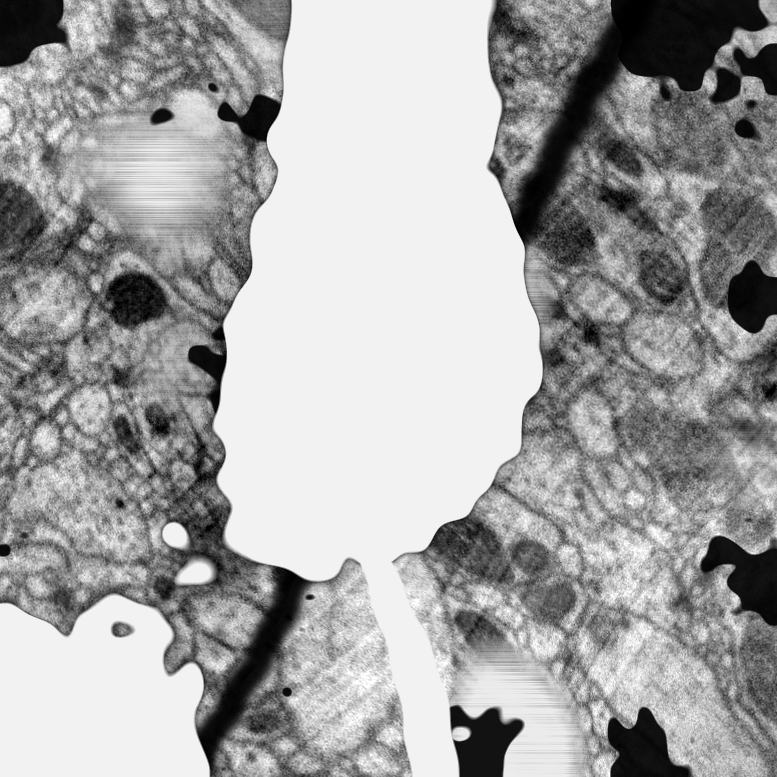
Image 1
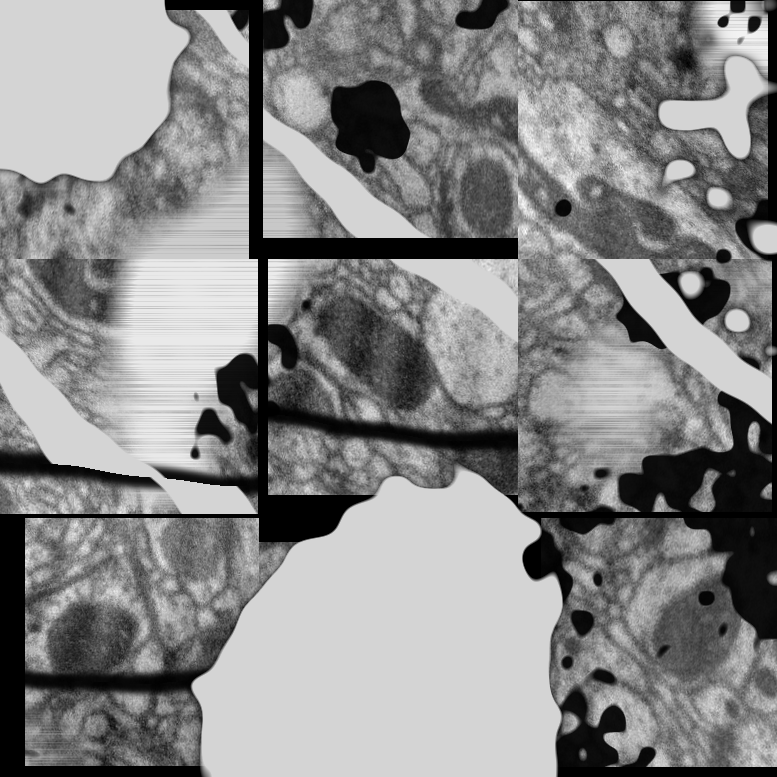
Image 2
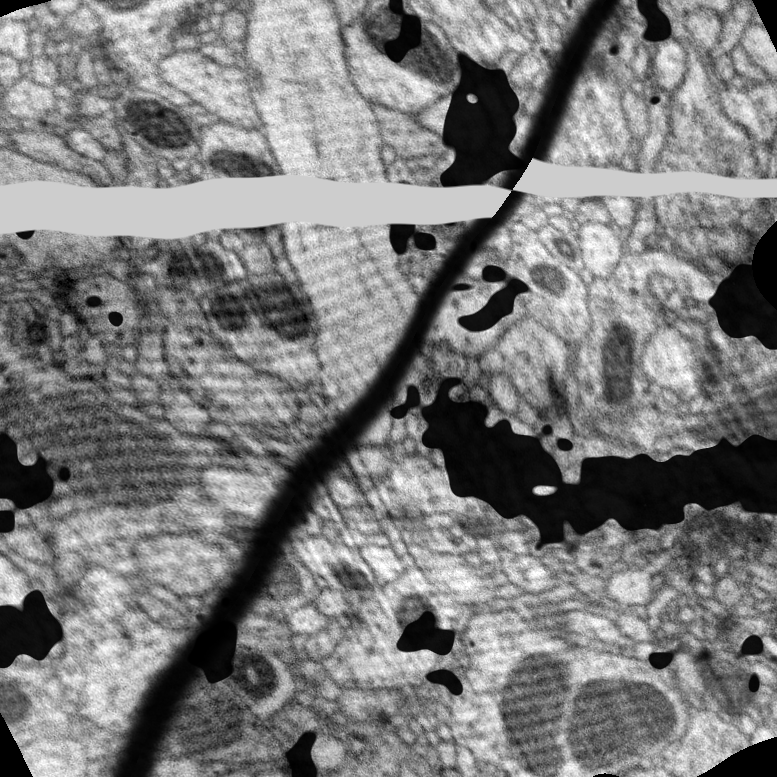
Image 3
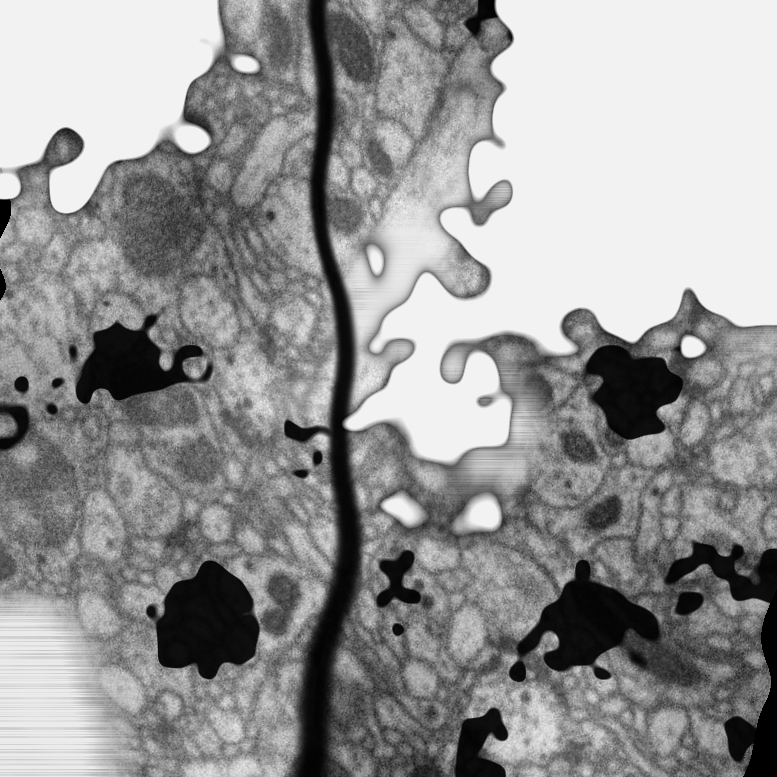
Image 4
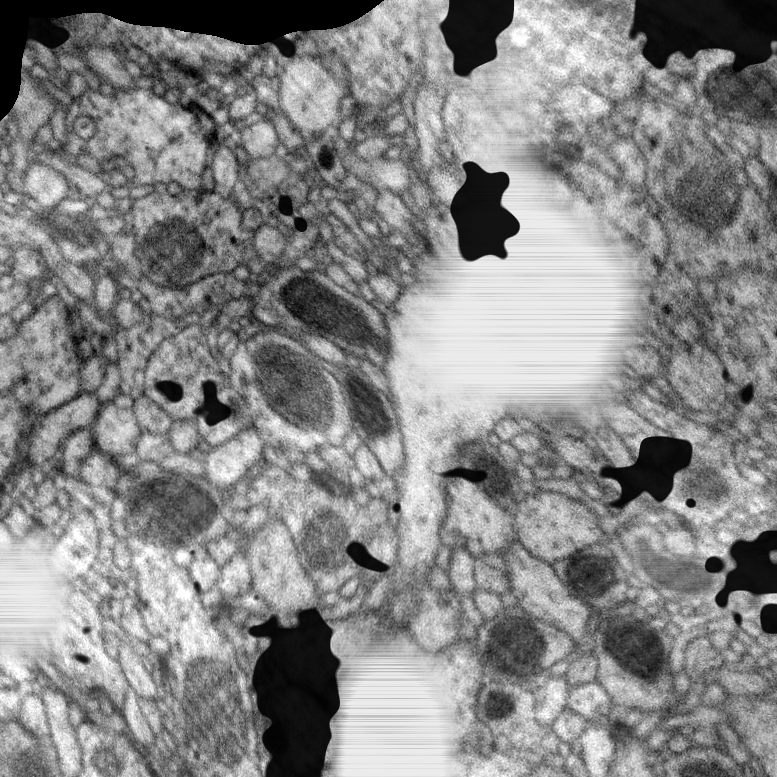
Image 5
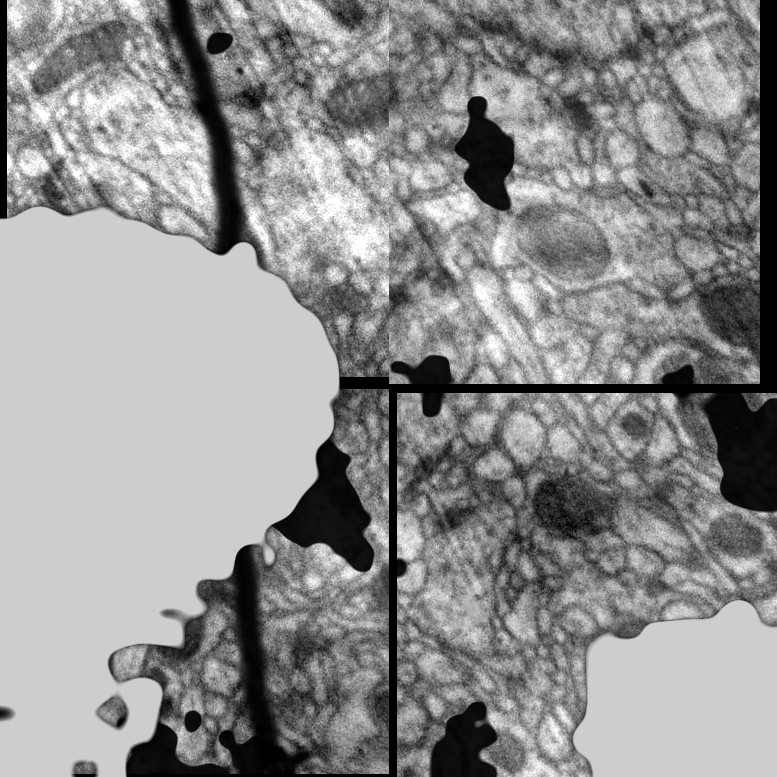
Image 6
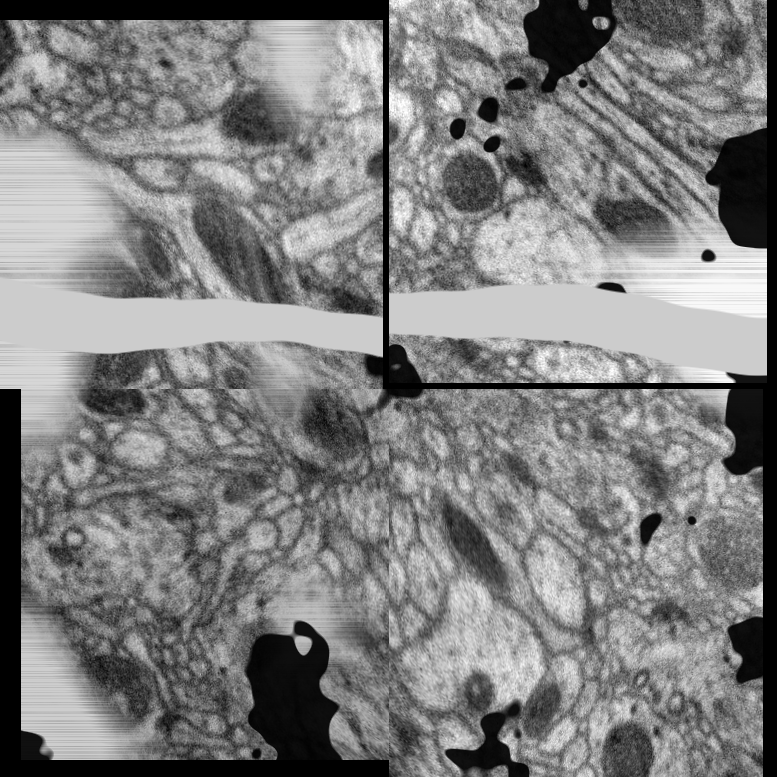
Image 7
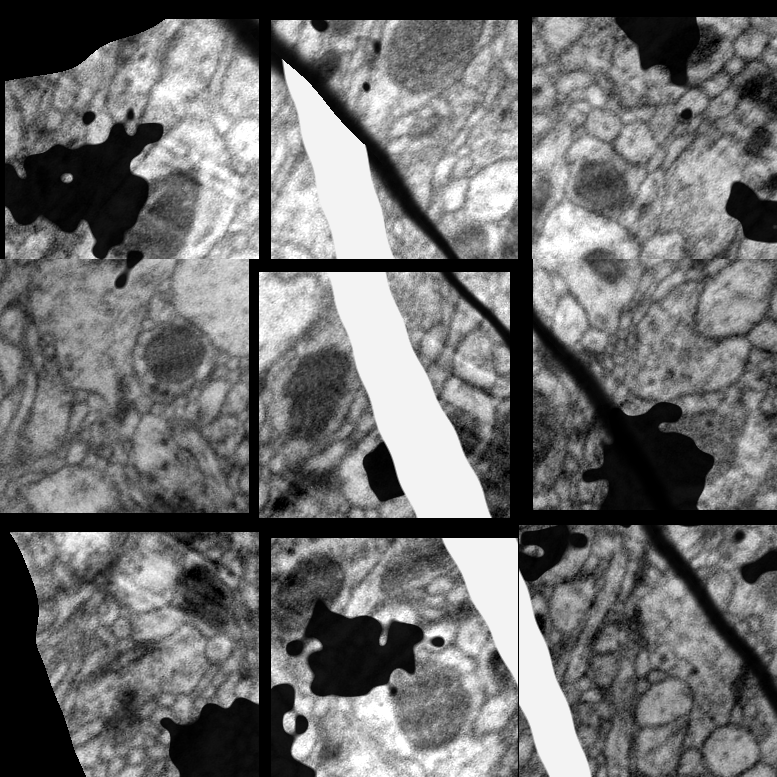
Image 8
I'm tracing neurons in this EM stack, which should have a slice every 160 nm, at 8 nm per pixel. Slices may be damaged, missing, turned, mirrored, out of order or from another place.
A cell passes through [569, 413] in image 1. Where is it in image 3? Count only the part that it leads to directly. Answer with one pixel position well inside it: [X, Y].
[186, 414]

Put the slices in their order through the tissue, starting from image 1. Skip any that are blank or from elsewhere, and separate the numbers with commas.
1, 3, 4, 5, 6, 2, 8, 7

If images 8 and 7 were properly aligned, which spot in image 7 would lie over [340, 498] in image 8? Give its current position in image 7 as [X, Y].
[308, 374]

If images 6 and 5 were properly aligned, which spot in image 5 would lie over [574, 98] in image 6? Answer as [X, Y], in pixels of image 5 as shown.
[203, 113]

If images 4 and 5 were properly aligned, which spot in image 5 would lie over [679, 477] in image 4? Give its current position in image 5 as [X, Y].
[72, 404]

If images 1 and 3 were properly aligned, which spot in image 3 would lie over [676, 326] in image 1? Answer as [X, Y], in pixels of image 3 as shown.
[193, 578]

